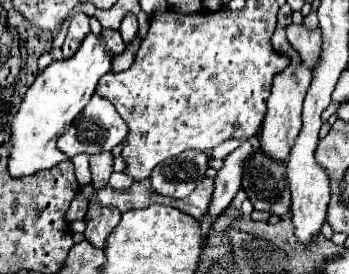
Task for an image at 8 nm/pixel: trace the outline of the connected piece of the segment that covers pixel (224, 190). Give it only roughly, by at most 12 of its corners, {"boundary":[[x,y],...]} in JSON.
{"boundary":[[259,135],[223,159],[209,215],[219,215],[241,189],[245,163],[259,149]]}

